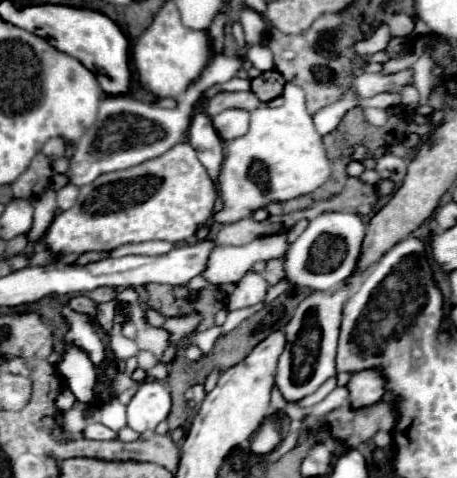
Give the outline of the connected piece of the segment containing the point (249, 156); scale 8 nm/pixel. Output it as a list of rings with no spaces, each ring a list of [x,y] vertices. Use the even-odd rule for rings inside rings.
[[[288,96],[280,108],[260,106],[250,112],[250,130],[242,138],[236,138],[226,146],[226,158],[222,162],[220,186],[218,186],[222,198],[222,210],[214,212],[212,220],[216,224],[232,224],[242,218],[250,218],[256,210],[266,208],[272,202],[286,202],[314,192],[328,178],[330,178],[330,162],[322,146],[322,136],[318,136],[306,106],[298,102],[298,98],[292,100],[292,96]]]

